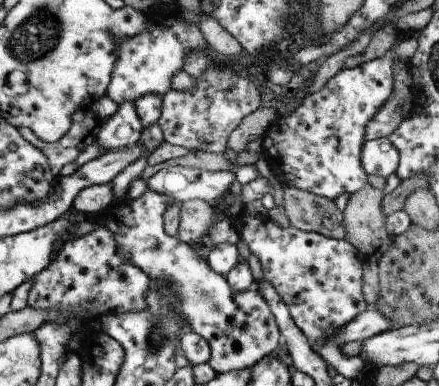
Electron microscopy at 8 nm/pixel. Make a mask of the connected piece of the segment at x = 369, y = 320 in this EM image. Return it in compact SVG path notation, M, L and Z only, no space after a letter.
M374 306L368 307L363 313L360 313L348 325L336 331L336 341L346 344L354 341L366 341L378 333L384 333L394 328L394 323L384 317Z

